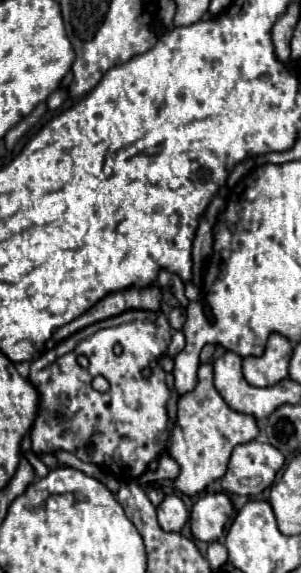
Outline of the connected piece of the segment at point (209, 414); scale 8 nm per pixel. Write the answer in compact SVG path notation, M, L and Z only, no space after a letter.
M202 363L198 369L198 385L194 391L178 399L178 421L172 429L170 455L180 463L180 475L170 485L186 495L198 495L212 481L220 479L230 461L230 453L236 445L252 441L258 435L258 423L252 415L244 415L228 407L222 395L214 387L212 363Z

